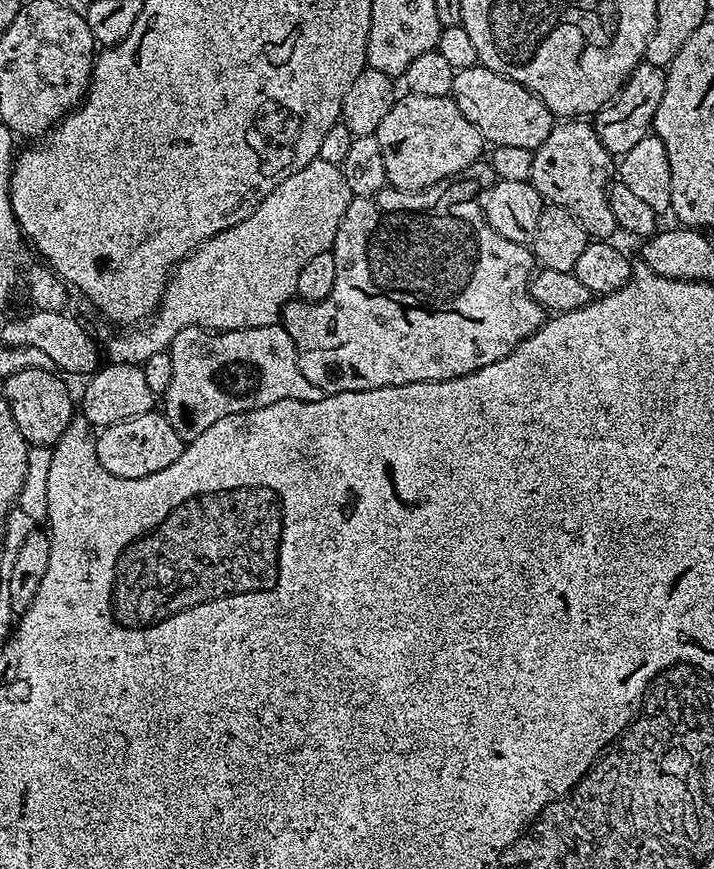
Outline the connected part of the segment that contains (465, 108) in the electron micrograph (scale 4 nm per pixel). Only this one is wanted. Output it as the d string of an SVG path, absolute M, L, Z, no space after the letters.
M489 78L482 86L466 86L455 93L455 111L460 113L474 130L478 130L485 145L509 148L512 154L536 152L552 136L552 116L543 103L535 104L533 97L523 88L499 78Z

